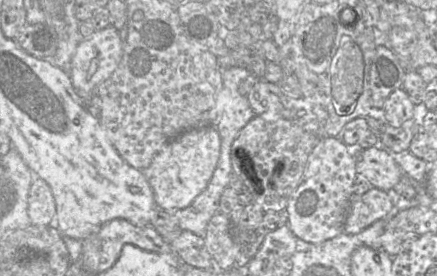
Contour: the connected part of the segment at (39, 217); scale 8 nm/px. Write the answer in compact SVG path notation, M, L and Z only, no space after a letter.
M35 177L29 191L28 215L32 225L49 226L56 216L52 190L42 178Z

